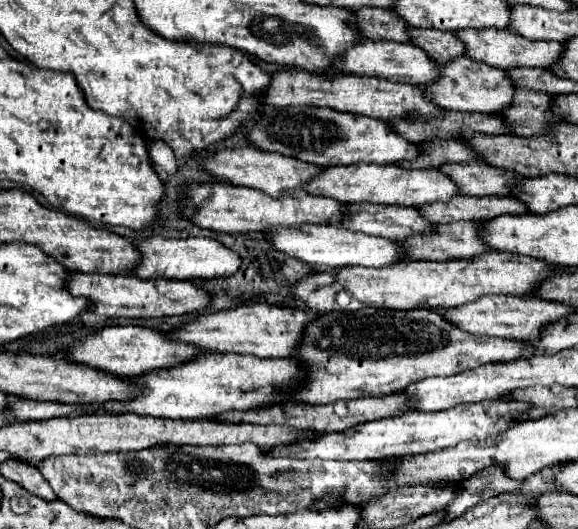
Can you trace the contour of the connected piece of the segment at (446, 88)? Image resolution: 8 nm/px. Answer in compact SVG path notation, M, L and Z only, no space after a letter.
M460 57L442 67L442 77L426 87L438 105L448 111L468 111L468 113L502 113L514 101L514 83L504 69L490 67L482 61L470 57Z

